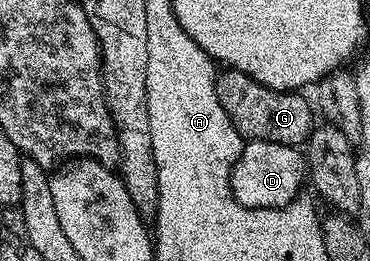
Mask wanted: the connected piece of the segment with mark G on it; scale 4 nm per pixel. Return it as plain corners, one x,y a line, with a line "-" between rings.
223,69
216,82
216,96
220,108
228,112
228,120
243,139
301,147
316,125
316,114
309,97
302,92
273,90
239,70

